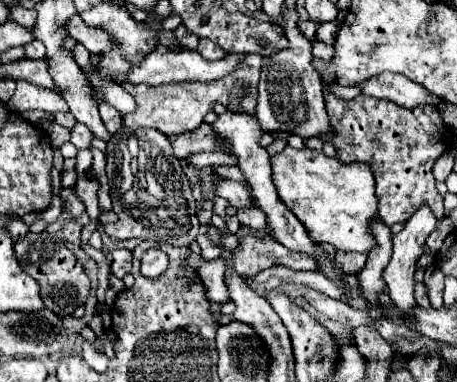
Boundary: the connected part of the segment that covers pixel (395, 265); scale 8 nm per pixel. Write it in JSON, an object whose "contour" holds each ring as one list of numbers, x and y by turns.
{"contour":[[420,207,404,225,404,229,392,237,392,245,394,245,394,253,390,263,386,265,382,277,390,289,390,299,394,301,394,305,398,307,398,311,406,311,406,307,416,307,414,301,414,271,418,265,418,259,422,257,422,249,426,243,426,237,432,233,432,229,436,227,436,217,432,213,430,207]]}

